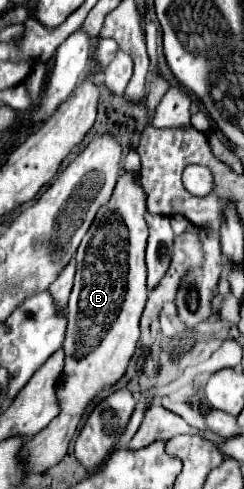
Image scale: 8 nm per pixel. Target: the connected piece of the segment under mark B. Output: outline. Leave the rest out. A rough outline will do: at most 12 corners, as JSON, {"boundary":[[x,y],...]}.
{"boundary":[[124,171],[76,251],[44,473],[124,377],[148,299],[146,191]]}

